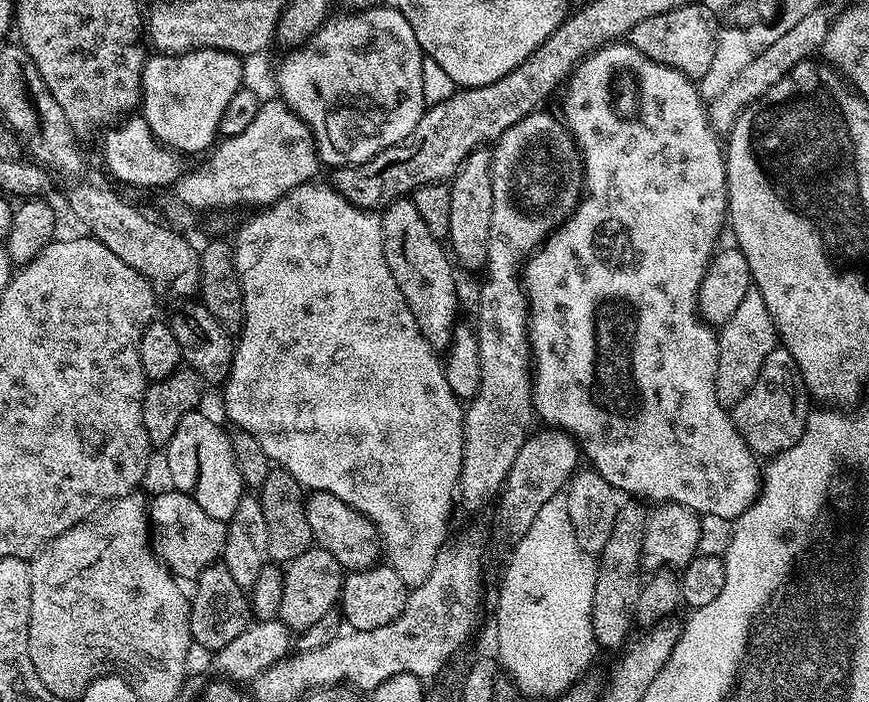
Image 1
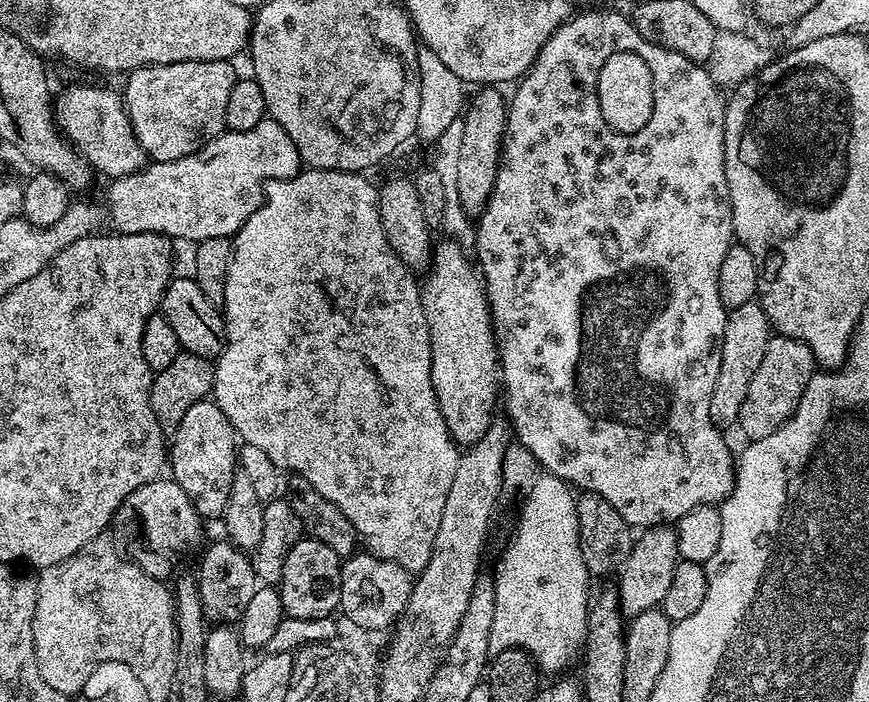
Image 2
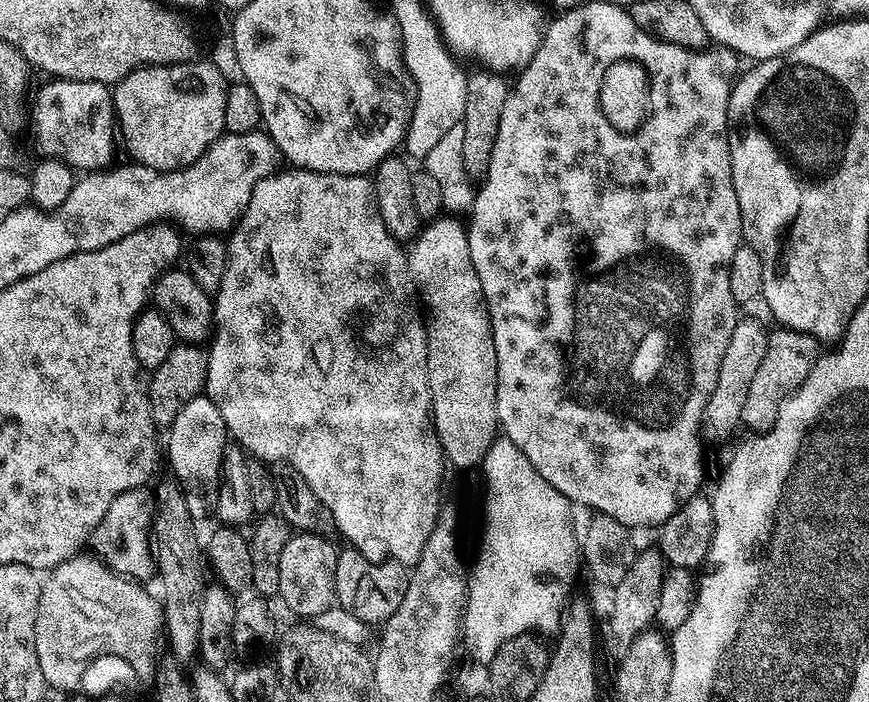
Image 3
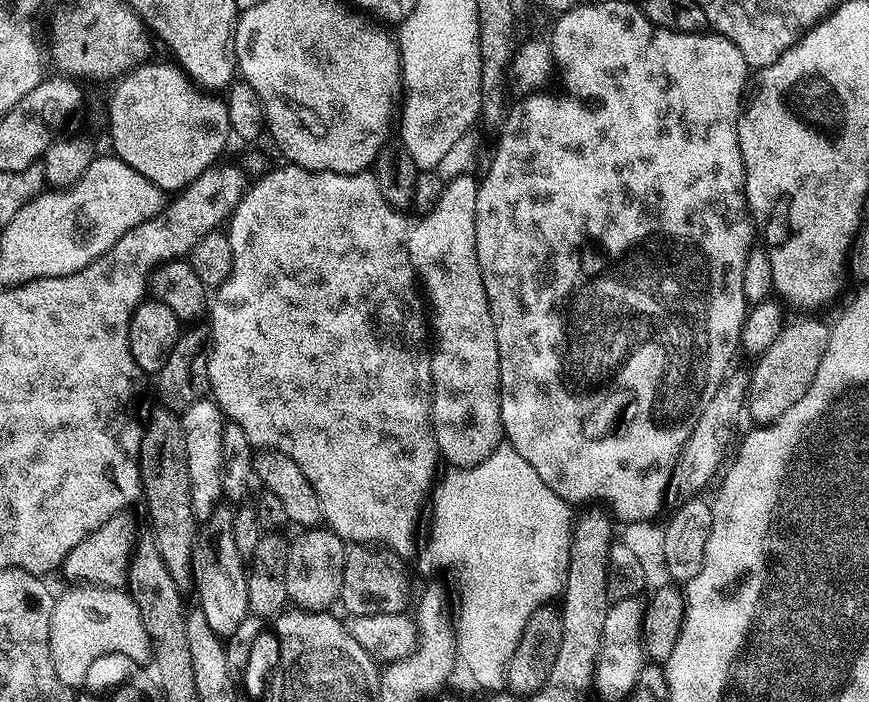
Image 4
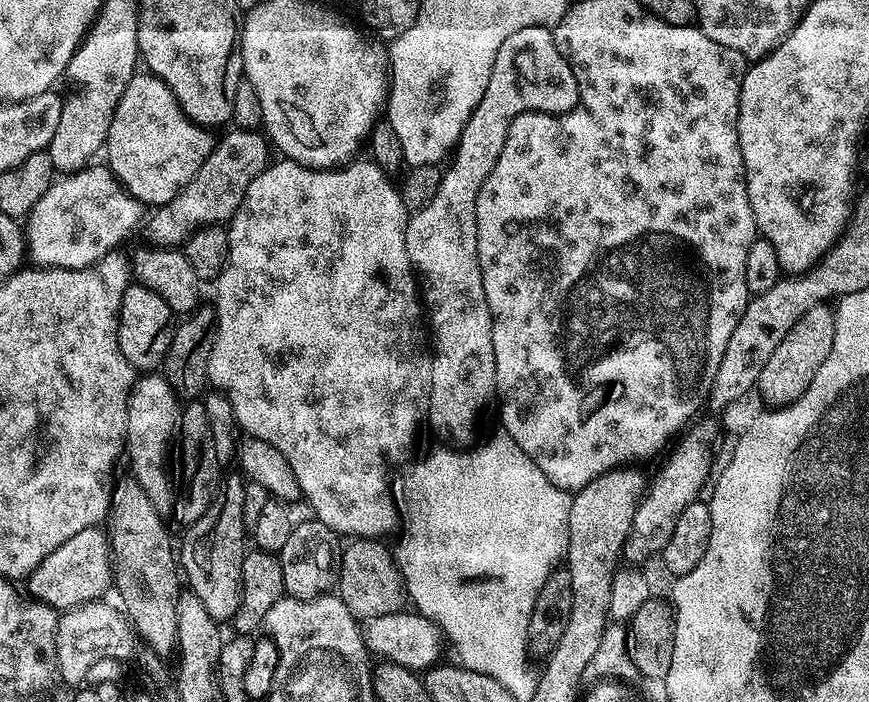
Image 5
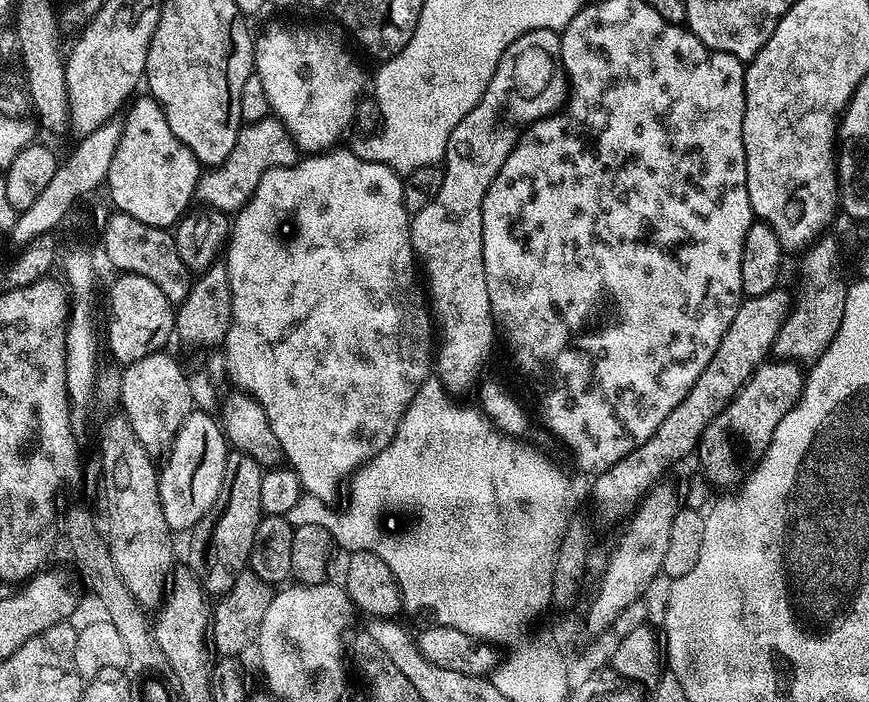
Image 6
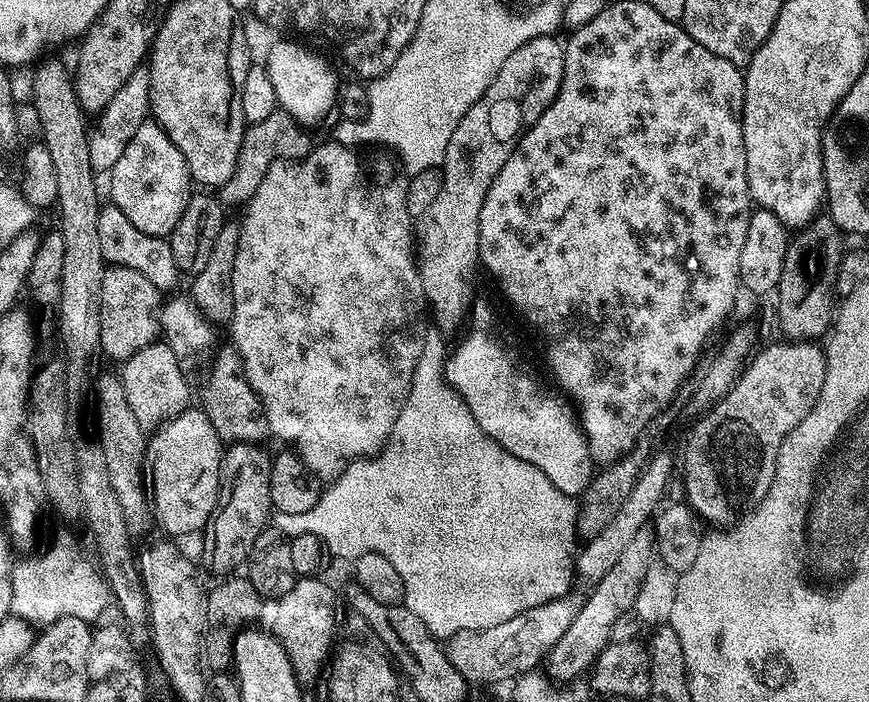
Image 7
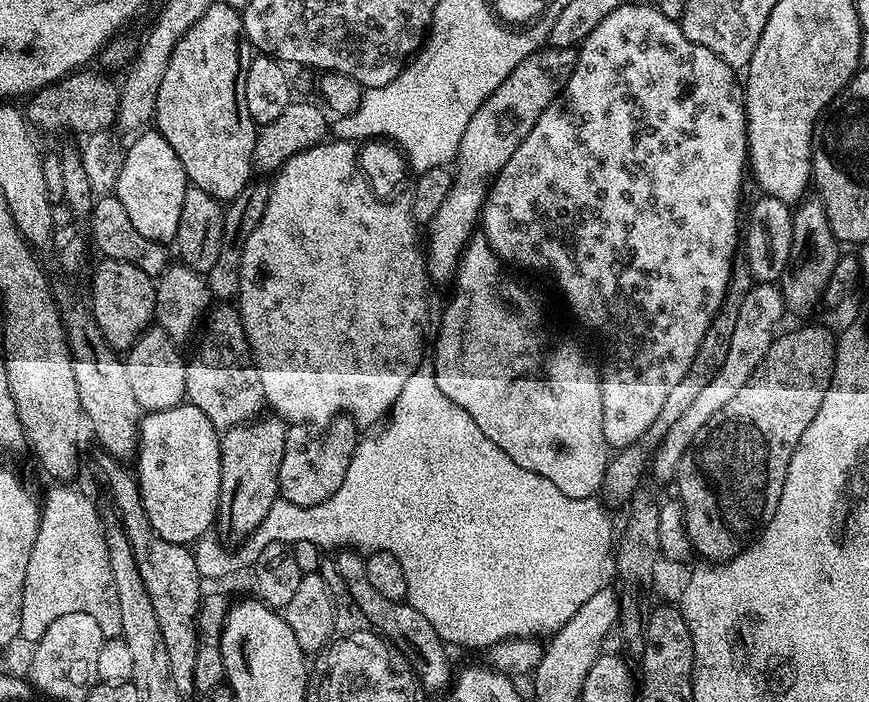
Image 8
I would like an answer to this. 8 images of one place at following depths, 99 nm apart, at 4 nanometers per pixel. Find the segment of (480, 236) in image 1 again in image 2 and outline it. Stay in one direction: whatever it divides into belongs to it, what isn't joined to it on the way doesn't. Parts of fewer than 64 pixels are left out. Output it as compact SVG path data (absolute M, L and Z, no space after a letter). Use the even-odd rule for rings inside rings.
M484 86L479 89L476 97L471 97L464 121L462 147L459 149L458 165L458 198L462 210L469 218L479 218L488 204L490 194L494 190L496 175L500 169L500 150L504 143L504 123L508 120L506 96L496 86Z

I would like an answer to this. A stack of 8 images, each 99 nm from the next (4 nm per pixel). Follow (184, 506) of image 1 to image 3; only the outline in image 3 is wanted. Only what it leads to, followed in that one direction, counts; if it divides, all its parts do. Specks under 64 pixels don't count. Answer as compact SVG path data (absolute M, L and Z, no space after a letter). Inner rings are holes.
M147 487L128 490L110 502L104 520L92 531L90 548L112 571L119 576L129 577L137 582L148 582L156 576L156 560L152 557L150 529L154 511L154 496Z

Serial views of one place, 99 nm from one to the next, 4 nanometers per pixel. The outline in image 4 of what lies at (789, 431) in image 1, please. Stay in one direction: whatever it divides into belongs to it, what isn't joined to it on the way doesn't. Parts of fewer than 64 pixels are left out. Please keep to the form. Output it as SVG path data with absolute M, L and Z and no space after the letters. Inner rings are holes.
M804 314L801 320L785 323L783 330L770 342L770 346L755 361L756 364L748 376L747 415L756 419L757 425L773 424L814 382L814 374L818 374L818 366L822 362L822 354L826 354L829 325L815 320L815 315Z

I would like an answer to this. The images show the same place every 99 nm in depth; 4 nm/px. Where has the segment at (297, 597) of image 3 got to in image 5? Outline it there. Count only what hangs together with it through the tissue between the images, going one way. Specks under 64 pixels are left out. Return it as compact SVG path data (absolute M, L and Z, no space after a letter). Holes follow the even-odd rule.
M315 518L304 520L301 524L299 521L290 534L290 542L286 542L284 549L278 554L285 593L303 600L331 593L340 582L343 553L341 537L334 530L330 530L330 526Z

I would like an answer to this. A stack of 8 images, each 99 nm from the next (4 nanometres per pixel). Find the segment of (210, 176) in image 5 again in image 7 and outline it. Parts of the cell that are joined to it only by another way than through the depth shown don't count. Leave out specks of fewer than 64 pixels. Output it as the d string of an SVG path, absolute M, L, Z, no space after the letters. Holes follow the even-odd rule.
M278 110L266 117L266 122L249 124L244 129L242 146L238 150L238 160L234 172L219 189L218 196L225 205L247 205L248 199L262 186L262 178L266 178L266 170L274 166L277 160L304 160L312 153L314 140L307 136L305 129L297 124L296 119L289 112Z

